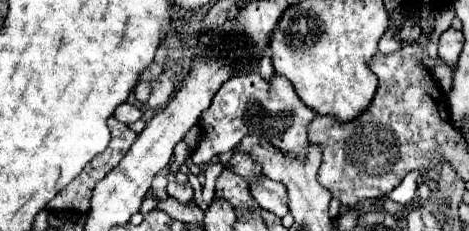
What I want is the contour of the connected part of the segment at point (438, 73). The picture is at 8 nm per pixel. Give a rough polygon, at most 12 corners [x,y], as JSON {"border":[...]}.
{"border":[[445,65],[431,69],[445,93],[451,91],[453,71]]}

